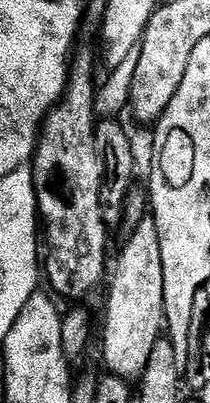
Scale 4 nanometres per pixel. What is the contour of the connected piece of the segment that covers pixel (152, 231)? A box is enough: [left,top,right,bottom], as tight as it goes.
[104,217,166,381]

